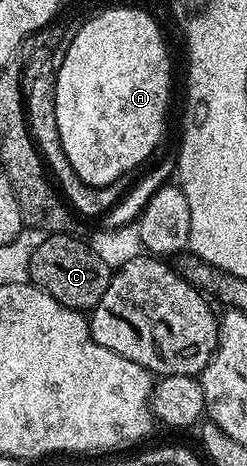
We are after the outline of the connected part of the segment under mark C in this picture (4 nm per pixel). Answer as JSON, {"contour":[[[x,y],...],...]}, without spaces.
{"contour":[[[71,234],[46,235],[45,240],[39,242],[39,246],[31,254],[29,280],[47,294],[51,294],[51,298],[55,298],[55,302],[59,302],[65,308],[92,310],[99,302],[99,298],[103,298],[103,294],[107,294],[107,286],[111,282],[114,269],[109,268],[107,262],[103,262],[103,258],[99,258],[99,254],[95,254],[86,241],[84,244],[83,241],[77,239],[81,238],[76,238]]]}

